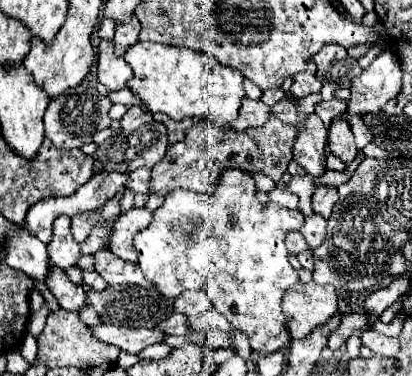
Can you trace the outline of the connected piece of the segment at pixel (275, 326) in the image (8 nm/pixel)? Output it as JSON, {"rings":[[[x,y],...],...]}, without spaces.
{"rings":[[[227,169],[221,177],[221,185],[215,195],[191,193],[175,189],[165,197],[165,203],[153,213],[153,221],[147,229],[135,235],[135,247],[139,253],[139,267],[147,281],[155,285],[165,297],[179,297],[187,289],[205,291],[215,307],[235,331],[247,335],[249,345],[259,355],[271,355],[285,349],[291,343],[291,335],[285,325],[281,309],[283,293],[299,281],[297,271],[291,267],[285,249],[285,235],[303,227],[303,213],[299,209],[285,209],[275,203],[261,205],[255,197],[255,181],[241,169]]]}

